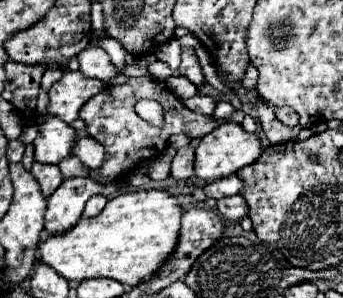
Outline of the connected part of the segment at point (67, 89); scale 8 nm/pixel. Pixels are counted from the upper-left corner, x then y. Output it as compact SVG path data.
M66 71L62 79L50 87L48 111L66 123L72 123L78 119L80 107L102 89L102 81L86 79L80 71Z

